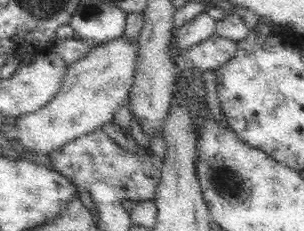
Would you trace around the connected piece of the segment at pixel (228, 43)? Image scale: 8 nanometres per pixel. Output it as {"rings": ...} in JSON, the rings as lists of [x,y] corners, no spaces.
{"rings":[[[217,34],[205,39],[201,43],[188,47],[176,59],[179,71],[196,69],[196,71],[215,70],[225,65],[237,51],[237,42],[219,37]]]}

